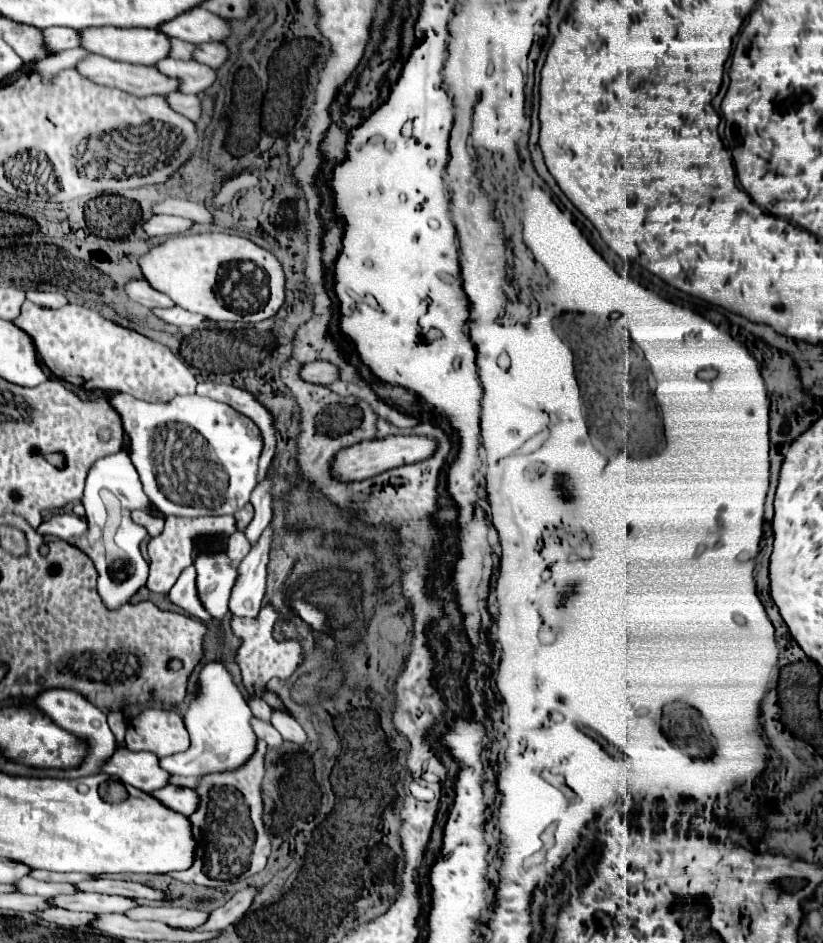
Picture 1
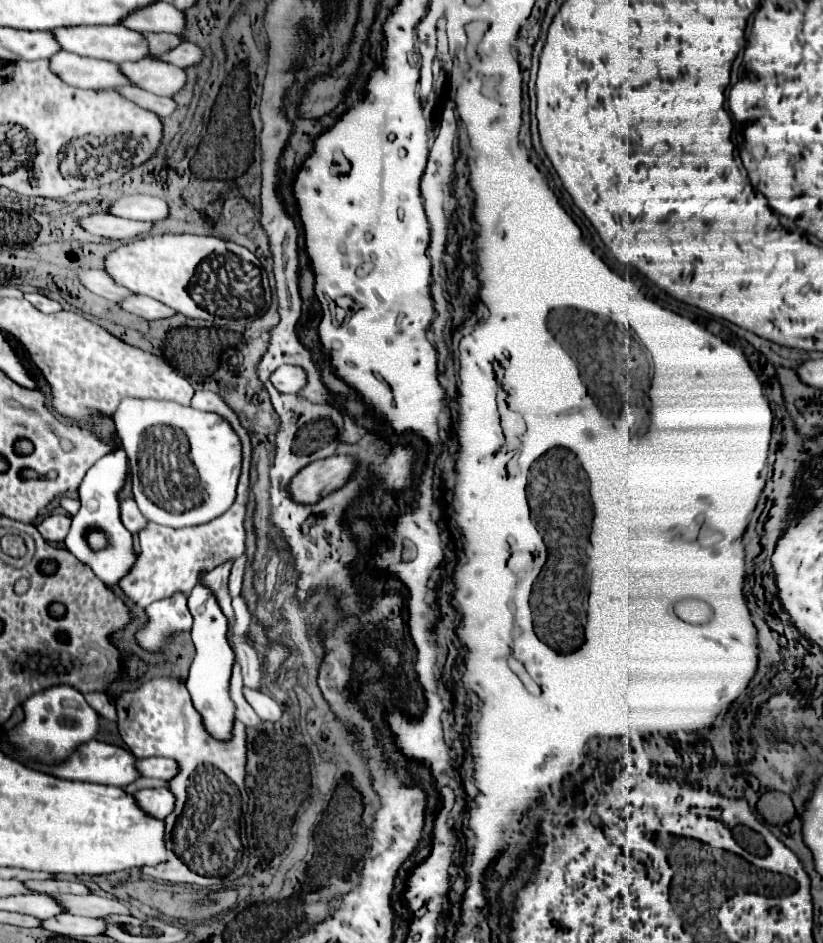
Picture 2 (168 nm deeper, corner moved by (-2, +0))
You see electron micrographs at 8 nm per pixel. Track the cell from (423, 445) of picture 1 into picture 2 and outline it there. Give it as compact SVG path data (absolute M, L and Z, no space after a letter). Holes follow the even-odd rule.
M334 455L320 461L312 461L312 465L302 467L292 477L288 493L296 503L316 503L320 497L326 497L330 491L342 487L352 475L354 467L356 461L346 455Z

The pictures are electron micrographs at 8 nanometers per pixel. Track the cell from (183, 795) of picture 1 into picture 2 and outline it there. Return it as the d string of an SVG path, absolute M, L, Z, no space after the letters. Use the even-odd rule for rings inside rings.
M164 787L142 789L142 791L136 791L132 797L134 797L136 805L144 813L150 813L154 819L164 819L172 811L172 805L174 805L172 793L168 793L168 789L164 789Z

